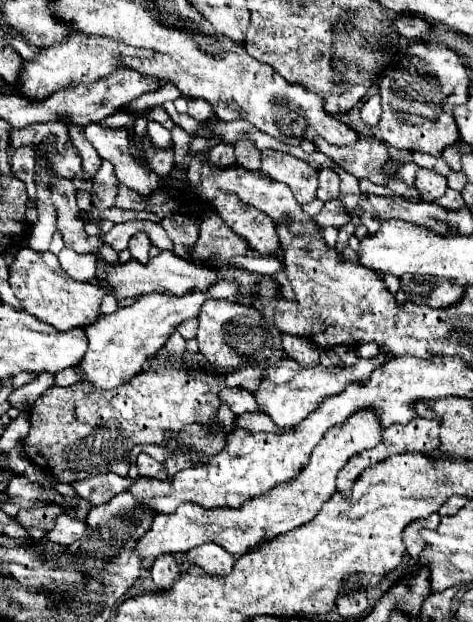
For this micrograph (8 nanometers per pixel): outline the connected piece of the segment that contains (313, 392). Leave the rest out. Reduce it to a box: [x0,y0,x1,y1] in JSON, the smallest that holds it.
[253,353,389,427]

